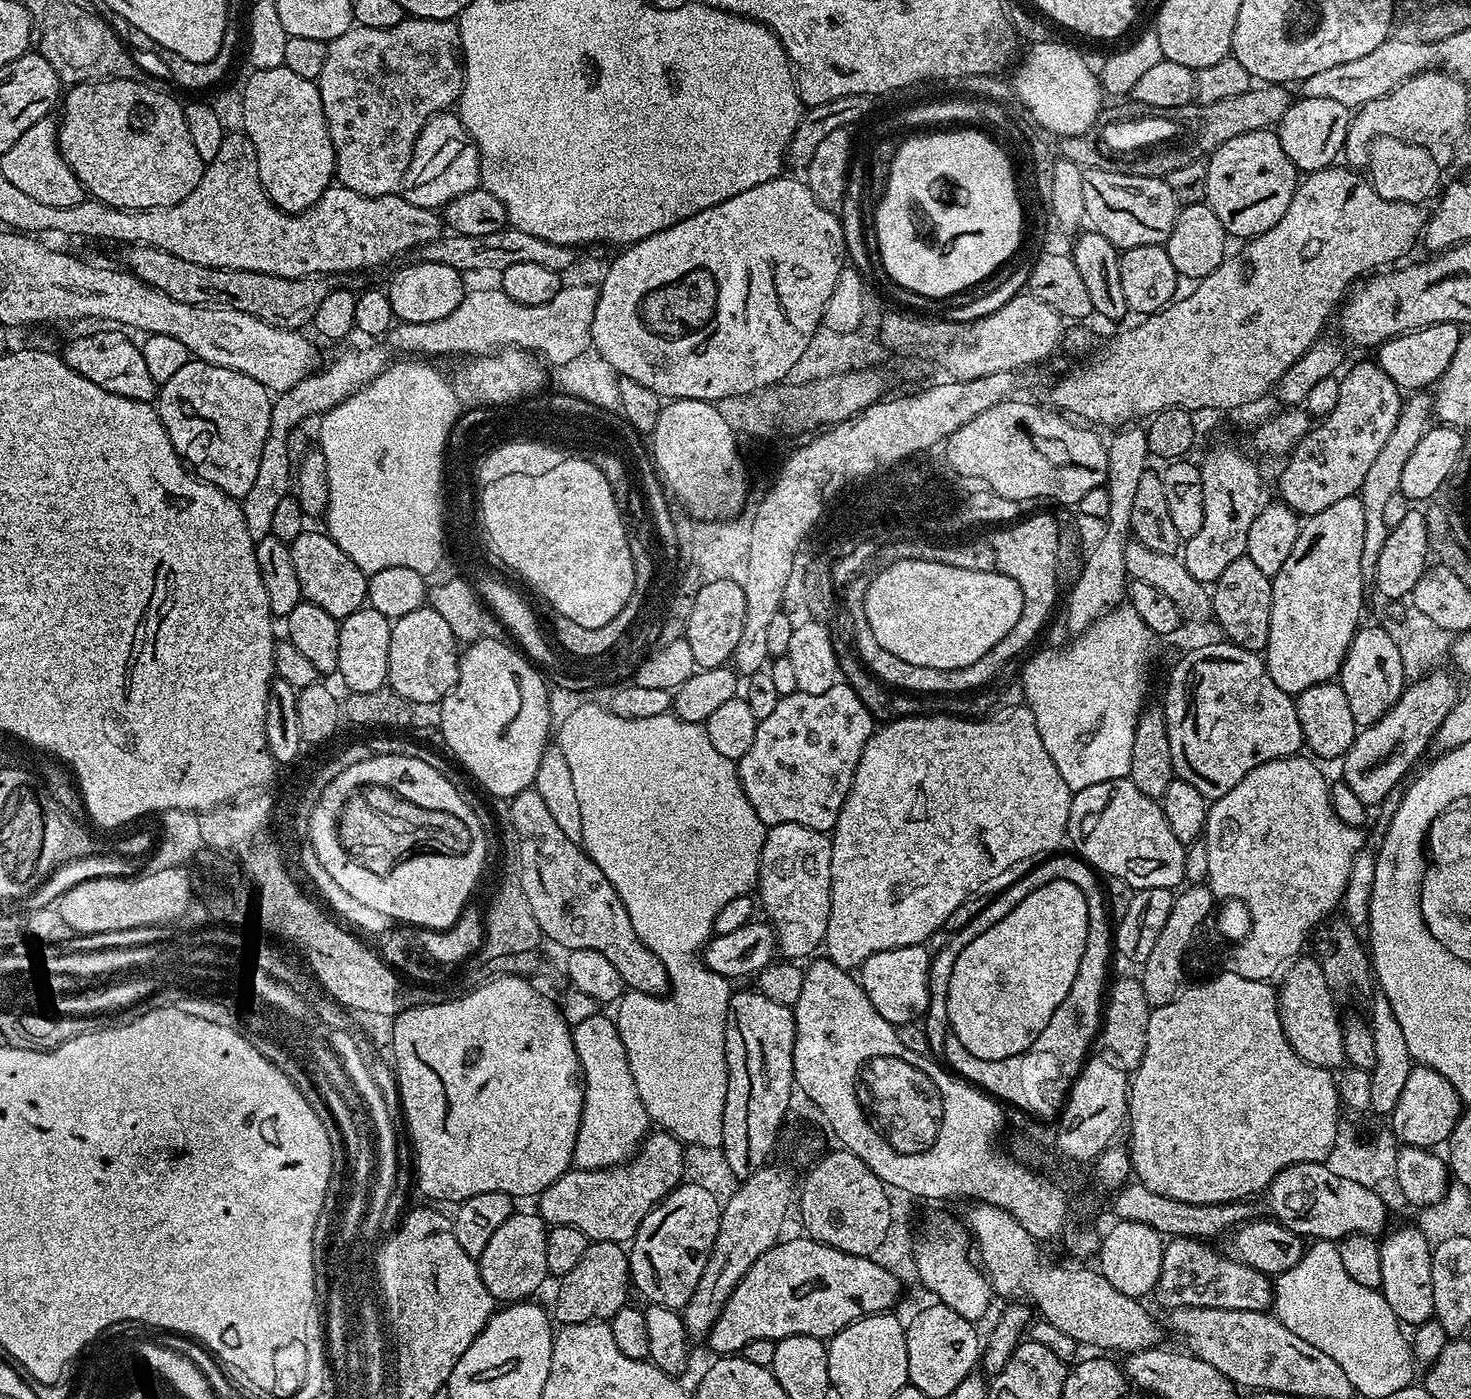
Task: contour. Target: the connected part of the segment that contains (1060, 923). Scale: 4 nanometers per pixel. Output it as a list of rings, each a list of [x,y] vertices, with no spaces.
[[[1063,878],[1048,880],[1045,884],[1037,883],[1032,891],[1026,892],[1010,910],[1010,914],[1003,916],[998,922],[987,925],[983,930],[977,931],[975,935],[967,941],[968,944],[956,956],[956,961],[952,964],[952,973],[946,979],[946,991],[948,993],[948,1027],[950,1032],[978,1058],[987,1060],[1001,1060],[1010,1058],[1014,1054],[1022,1054],[1036,1044],[1038,1034],[1046,1030],[1048,1023],[1063,1009],[1066,993],[1070,990],[1070,985],[1074,982],[1074,974],[1078,974],[1078,961],[1082,959],[1082,949],[1086,946],[1086,930],[1088,929],[1088,915],[1086,914],[1086,898],[1082,898],[1082,890],[1074,886],[1074,882],[1066,882]]]

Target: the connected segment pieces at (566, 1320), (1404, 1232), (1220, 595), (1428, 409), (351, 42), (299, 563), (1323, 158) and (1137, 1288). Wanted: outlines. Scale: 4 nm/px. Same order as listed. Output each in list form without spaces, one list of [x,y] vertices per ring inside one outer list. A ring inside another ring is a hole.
[[[597,1240],[589,1243],[586,1254],[582,1254],[582,1259],[578,1261],[578,1266],[574,1266],[574,1270],[570,1270],[570,1274],[559,1277],[558,1284],[560,1284],[560,1289],[556,1292],[556,1312],[554,1308],[554,1320],[557,1325],[610,1322],[614,1318],[614,1314],[618,1314],[618,1310],[622,1310],[629,1303],[630,1273],[625,1245],[615,1244],[609,1240]]]
[[[1416,1226],[1396,1228],[1392,1233],[1390,1232],[1380,1240],[1382,1282],[1378,1290],[1384,1295],[1386,1302],[1390,1302],[1390,1310],[1394,1310],[1394,1314],[1400,1319],[1401,1325],[1415,1326],[1424,1324],[1426,1321],[1433,1319],[1433,1245],[1429,1243]]]
[[[1247,554],[1239,556],[1216,579],[1210,592],[1212,598],[1212,616],[1215,627],[1224,631],[1223,639],[1230,644],[1242,646],[1242,650],[1263,653],[1270,638],[1270,610],[1272,609],[1272,581]]]
[[[1420,390],[1409,396],[1412,397],[1409,400],[1407,397],[1401,403],[1398,423],[1394,426],[1394,431],[1390,433],[1390,438],[1386,438],[1382,450],[1378,450],[1378,455],[1374,457],[1374,462],[1370,465],[1366,478],[1362,478],[1362,486],[1358,493],[1362,502],[1362,514],[1366,514],[1366,538],[1362,538],[1362,578],[1365,585],[1368,586],[1375,585],[1378,554],[1382,554],[1382,546],[1386,546],[1388,537],[1389,528],[1382,518],[1386,507],[1386,498],[1394,498],[1399,493],[1402,466],[1410,458],[1414,446],[1418,446],[1418,442],[1422,442],[1424,433],[1428,431],[1430,421],[1434,416],[1434,400],[1427,391]]]
[[[406,18],[390,30],[354,26],[328,41],[326,67],[318,81],[322,110],[336,155],[335,179],[363,196],[394,196],[404,187],[406,170],[422,126],[437,112],[451,109],[464,89],[464,73],[458,59],[458,28],[442,20]]]
[[[306,530],[298,534],[298,538],[294,538],[290,546],[290,558],[294,558],[300,594],[307,603],[322,606],[322,610],[326,610],[326,614],[330,614],[338,622],[365,607],[369,573],[358,567],[354,558],[350,558],[350,554],[346,554],[346,550],[338,546],[338,542],[330,539],[327,531]]]
[[[1300,98],[1293,102],[1286,110],[1286,114],[1280,119],[1278,135],[1282,142],[1282,150],[1286,150],[1286,158],[1301,173],[1317,172],[1329,167],[1337,155],[1343,153],[1344,143],[1347,140],[1348,125],[1353,120],[1353,113],[1342,102],[1334,102],[1331,98]]]
[[[1117,1219],[1116,1225],[1107,1233],[1103,1233],[1098,1253],[1098,1270],[1114,1286],[1114,1290],[1122,1290],[1122,1294],[1144,1298],[1144,1295],[1155,1289],[1162,1270],[1162,1254],[1165,1237],[1158,1230],[1146,1226],[1142,1222],[1130,1222]]]

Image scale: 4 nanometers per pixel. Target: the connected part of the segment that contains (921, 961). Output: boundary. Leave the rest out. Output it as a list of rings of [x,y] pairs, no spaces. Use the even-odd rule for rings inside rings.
[[[925,945],[902,946],[894,950],[882,950],[878,954],[870,954],[870,958],[866,958],[866,962],[858,969],[858,979],[866,990],[866,998],[874,1002],[874,1010],[878,1010],[878,1014],[882,1014],[886,1022],[901,1026],[919,1021],[927,1013],[930,983],[928,968],[930,969],[930,952]]]

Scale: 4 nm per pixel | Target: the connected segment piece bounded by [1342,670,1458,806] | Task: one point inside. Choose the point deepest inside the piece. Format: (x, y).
(1380, 756)

